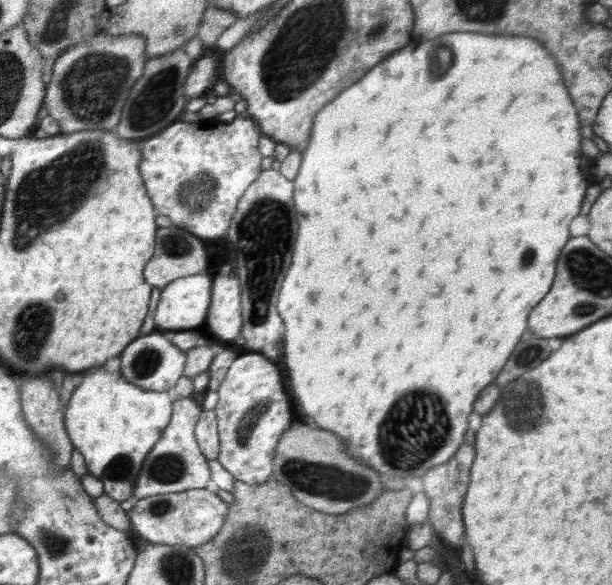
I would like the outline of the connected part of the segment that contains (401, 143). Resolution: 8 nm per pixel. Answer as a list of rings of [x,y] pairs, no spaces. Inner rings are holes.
[[[472,31],[446,33],[418,44],[409,42],[384,62],[372,67],[360,81],[340,91],[340,95],[316,113],[310,139],[301,147],[300,171],[292,179],[292,198],[300,231],[292,267],[280,289],[278,313],[286,325],[284,359],[291,389],[296,393],[294,397],[304,409],[302,413],[346,443],[348,455],[364,461],[366,467],[380,475],[395,475],[403,479],[422,477],[432,467],[446,463],[458,451],[468,429],[474,401],[506,365],[518,339],[526,331],[530,311],[550,291],[556,277],[558,255],[570,238],[568,227],[582,207],[590,176],[594,173],[595,164],[582,153],[580,127],[564,77],[556,67],[552,53],[540,41],[522,35],[478,35]],[[468,111],[486,115],[480,115],[480,119],[468,119]]]

